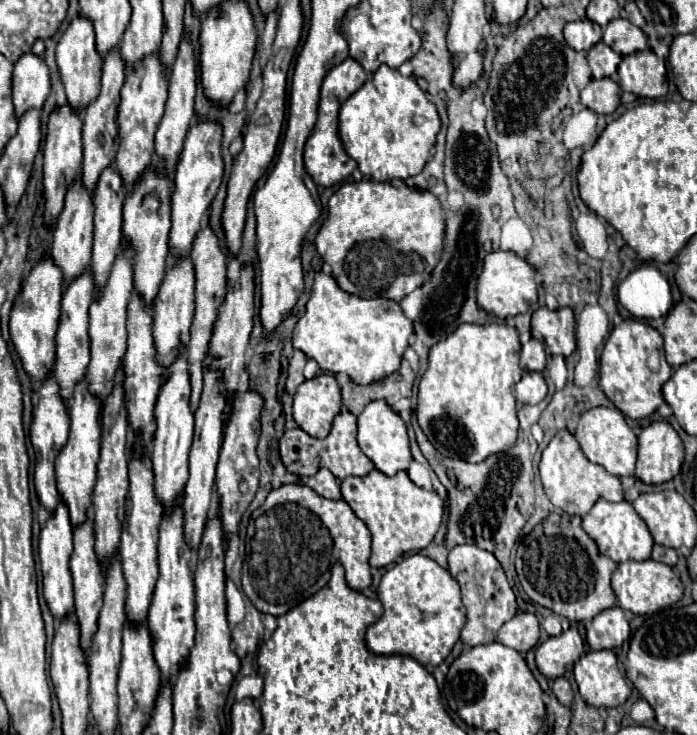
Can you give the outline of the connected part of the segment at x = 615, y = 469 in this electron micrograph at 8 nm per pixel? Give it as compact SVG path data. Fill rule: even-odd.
M594 407L582 413L574 437L580 443L580 449L588 457L588 461L602 465L608 473L616 477L634 475L638 439L633 430L628 427L624 415L616 407Z

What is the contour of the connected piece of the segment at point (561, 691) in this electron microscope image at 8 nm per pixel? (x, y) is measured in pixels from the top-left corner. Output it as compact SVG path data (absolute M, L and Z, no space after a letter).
M564 677L552 681L552 693L556 695L556 699L558 699L564 707L568 707L568 709L572 707L572 699L574 699L572 687L570 687L570 683L568 683Z

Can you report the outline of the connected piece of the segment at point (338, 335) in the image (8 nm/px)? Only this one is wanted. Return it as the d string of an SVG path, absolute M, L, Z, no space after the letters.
M316 273L310 299L304 315L298 319L292 345L308 359L314 359L320 369L330 373L346 373L354 383L368 385L384 379L400 369L402 353L408 347L412 321L408 321L396 301L362 299L340 291L332 275Z

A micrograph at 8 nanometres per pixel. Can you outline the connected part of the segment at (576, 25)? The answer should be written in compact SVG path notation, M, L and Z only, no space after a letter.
M588 19L572 21L564 27L564 37L566 37L566 43L574 51L588 51L596 43L602 41L602 29L600 29L600 25L588 21Z

